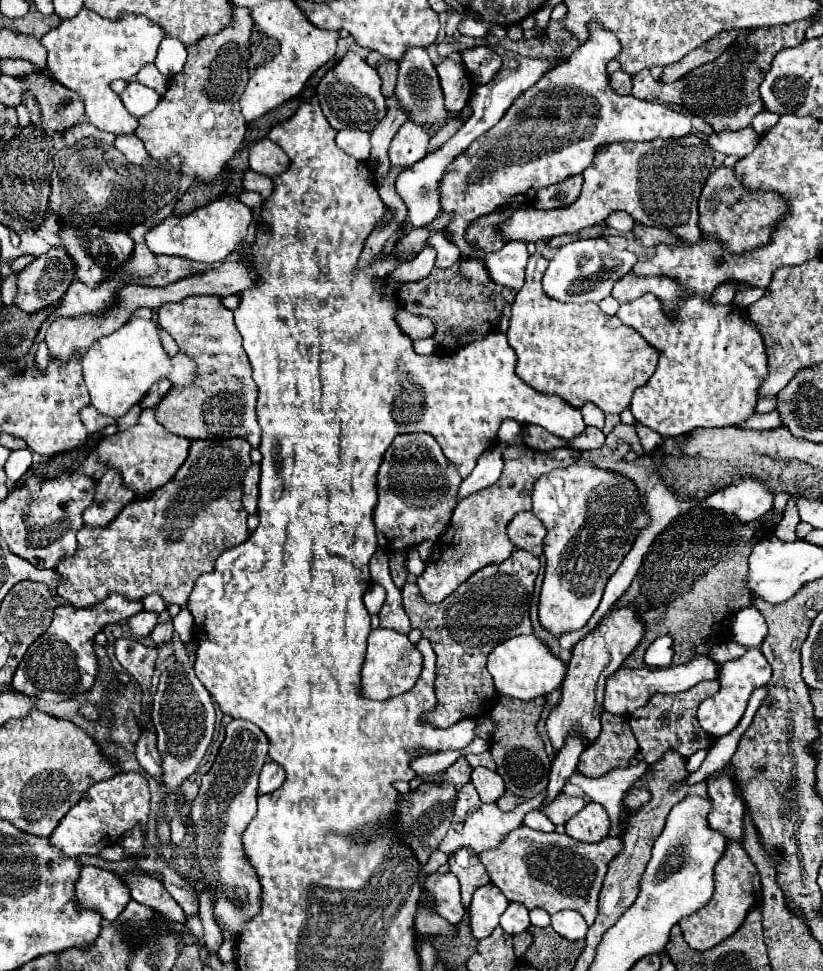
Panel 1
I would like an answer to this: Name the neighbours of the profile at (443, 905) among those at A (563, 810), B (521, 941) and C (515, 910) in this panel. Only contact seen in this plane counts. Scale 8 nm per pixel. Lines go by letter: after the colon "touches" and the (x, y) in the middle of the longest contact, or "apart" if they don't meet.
A: apart
B: apart
C: apart

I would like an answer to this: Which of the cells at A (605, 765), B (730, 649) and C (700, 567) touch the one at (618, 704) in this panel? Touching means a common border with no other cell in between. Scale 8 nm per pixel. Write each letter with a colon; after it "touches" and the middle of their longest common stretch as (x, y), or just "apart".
A: touches (614, 713)
B: touches (713, 660)
C: touches (690, 659)

